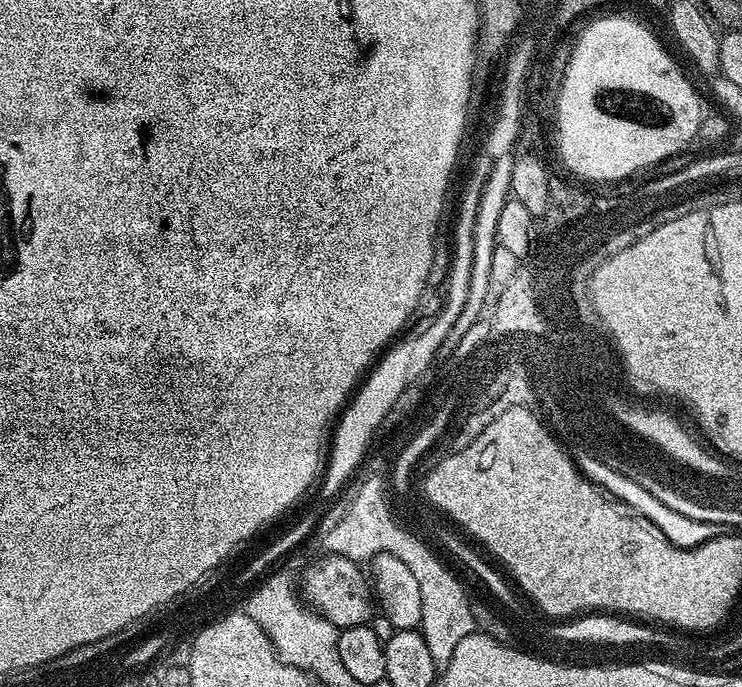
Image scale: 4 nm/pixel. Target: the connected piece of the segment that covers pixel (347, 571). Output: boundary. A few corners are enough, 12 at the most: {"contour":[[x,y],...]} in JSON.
{"contour":[[324,554],[299,577],[305,604],[335,628],[374,615],[359,563]]}

